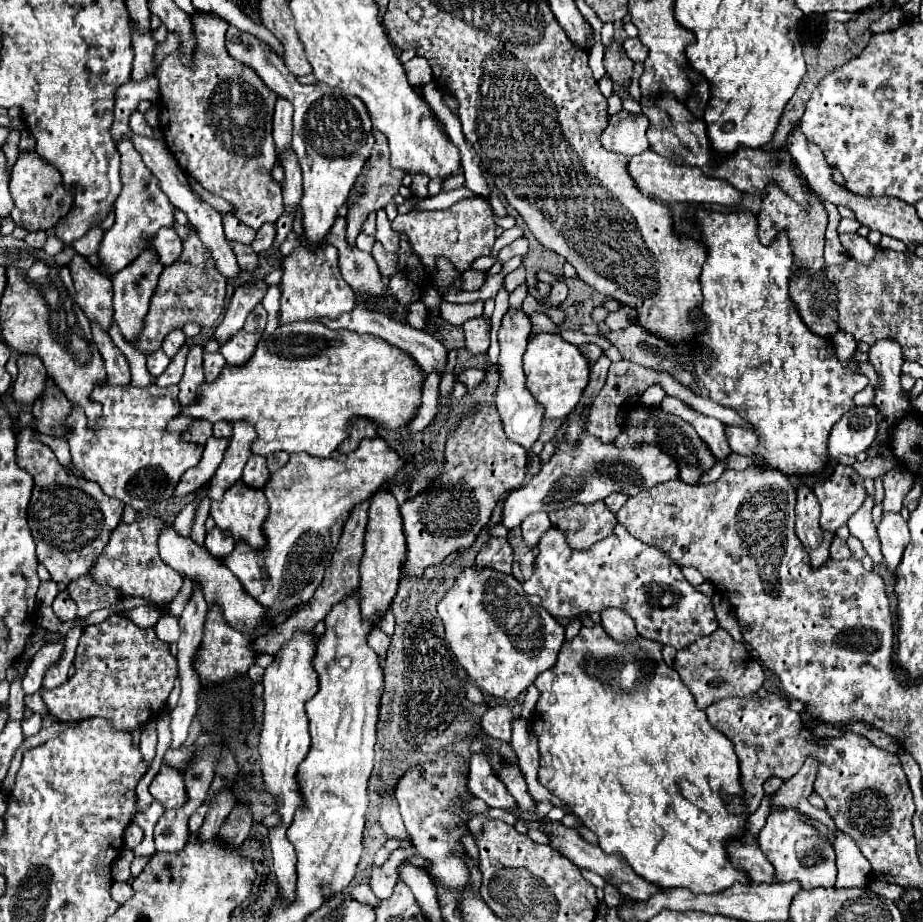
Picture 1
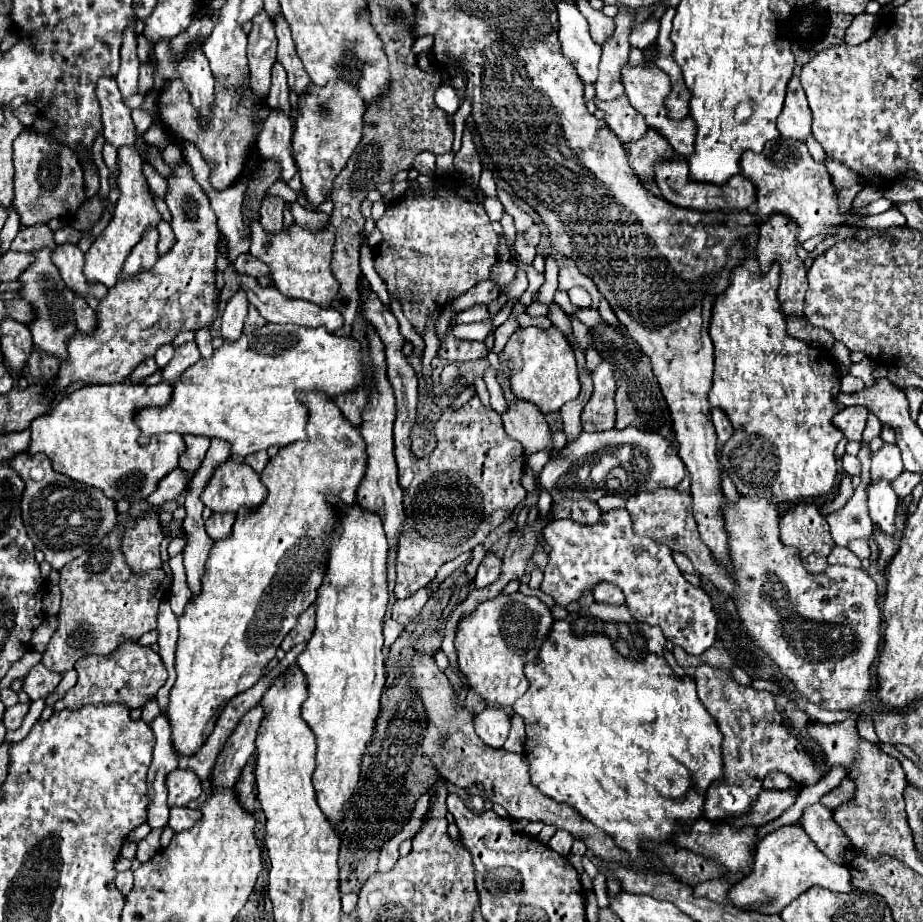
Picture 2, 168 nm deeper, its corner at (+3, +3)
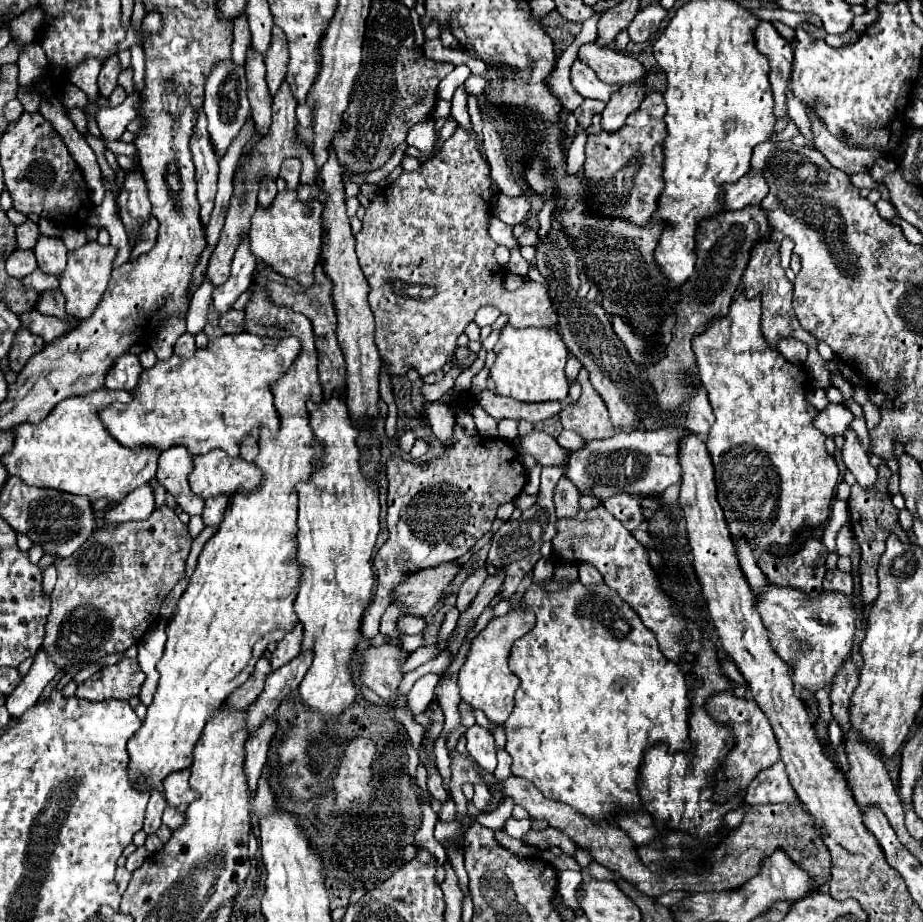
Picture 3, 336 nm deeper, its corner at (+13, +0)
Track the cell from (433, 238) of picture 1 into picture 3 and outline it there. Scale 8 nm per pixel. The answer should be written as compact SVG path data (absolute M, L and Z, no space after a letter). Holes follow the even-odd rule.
M457 127L453 137L443 143L433 159L425 161L413 173L401 173L401 177L391 187L385 187L365 211L363 231L355 237L357 257L363 275L369 281L369 305L375 315L375 343L391 375L405 375L413 367L425 377L441 369L447 363L447 357L455 353L457 337L483 305L499 307L501 313L509 315L513 327L557 325L551 299L541 283L529 281L513 293L503 289L505 271L493 257L497 243L487 233L489 209L493 203L487 173L489 169L479 153L475 133Z

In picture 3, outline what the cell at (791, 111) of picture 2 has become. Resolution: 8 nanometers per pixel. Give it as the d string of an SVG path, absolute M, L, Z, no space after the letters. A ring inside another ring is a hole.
M763 21L757 27L757 49L769 57L771 63L771 87L775 97L775 119L787 117L787 85L789 85L789 71L793 63L793 49L791 43L777 33L773 23Z

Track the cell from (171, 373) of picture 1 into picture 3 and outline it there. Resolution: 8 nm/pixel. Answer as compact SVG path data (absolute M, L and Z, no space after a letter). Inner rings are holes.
M183 333L183 335L177 339L173 351L175 351L175 355L191 357L191 353L197 351L197 347L195 347L195 337L189 337L189 333Z

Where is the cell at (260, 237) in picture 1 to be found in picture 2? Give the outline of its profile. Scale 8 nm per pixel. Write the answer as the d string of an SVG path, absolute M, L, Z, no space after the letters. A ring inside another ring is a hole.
M267 196L261 204L261 224L267 232L279 232L283 228L283 206L279 196Z

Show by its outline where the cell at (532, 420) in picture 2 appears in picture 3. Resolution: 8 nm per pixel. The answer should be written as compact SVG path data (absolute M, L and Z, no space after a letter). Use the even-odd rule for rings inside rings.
M533 429L529 435L521 437L519 441L519 453L531 455L539 465L567 465L567 457L563 447L545 431Z

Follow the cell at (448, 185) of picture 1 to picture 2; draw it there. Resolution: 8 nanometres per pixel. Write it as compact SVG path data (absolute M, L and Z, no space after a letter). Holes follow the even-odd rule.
M465 100L465 102L461 103L459 110L457 110L457 112L453 115L454 141L452 152L454 155L459 151L459 148L461 147L463 132L466 128L467 118L469 117L470 113L471 102L469 102L469 100Z

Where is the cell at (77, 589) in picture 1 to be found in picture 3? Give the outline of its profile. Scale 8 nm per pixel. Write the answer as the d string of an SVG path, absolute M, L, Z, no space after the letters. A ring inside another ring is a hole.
M163 505L161 509L155 509L151 513L149 519L145 521L127 521L127 523L119 523L119 525L103 525L101 529L97 529L87 541L83 547L79 547L77 553L73 553L71 557L67 559L55 559L53 561L53 567L57 569L57 585L51 593L51 613L47 617L47 625L45 625L45 637L43 637L43 645L41 649L53 659L53 663L57 667L69 667L69 665L81 665L81 663L91 663L91 661L97 661L99 657L107 655L107 653L115 653L115 651L125 651L129 649L131 645L139 643L143 639L143 633L147 633L147 629L151 629L157 619L159 619L159 609L161 609L161 603L163 599L169 595L169 591L173 589L173 585L183 577L185 573L185 559L189 555L189 549L191 549L191 535L187 531L187 525L179 521L179 517L175 515L173 509L169 509L167 505Z

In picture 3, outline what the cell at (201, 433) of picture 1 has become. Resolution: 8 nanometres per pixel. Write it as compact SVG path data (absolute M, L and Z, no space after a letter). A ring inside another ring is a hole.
M177 445L173 449L167 449L159 457L159 469L157 469L157 481L175 497L179 507L189 515L199 515L203 509L203 499L193 497L187 477L193 471L193 455L187 447Z

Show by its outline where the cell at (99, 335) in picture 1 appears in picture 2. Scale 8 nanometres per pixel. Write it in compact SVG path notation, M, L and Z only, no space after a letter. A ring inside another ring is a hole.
M75 296L73 314L75 314L75 326L79 332L91 332L95 328L95 312L87 306L85 298Z

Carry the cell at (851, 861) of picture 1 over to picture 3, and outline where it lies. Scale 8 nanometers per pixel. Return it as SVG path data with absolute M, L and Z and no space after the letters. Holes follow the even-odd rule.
M781 761L761 773L751 781L749 789L745 791L745 801L749 805L765 805L765 803L783 803L789 807L803 807L797 793L793 791L785 767Z

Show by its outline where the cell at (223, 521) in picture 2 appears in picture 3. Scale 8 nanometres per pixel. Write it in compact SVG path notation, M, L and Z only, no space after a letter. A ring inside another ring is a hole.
M213 497L213 499L207 499L205 501L205 507L203 507L203 523L205 525L211 525L211 527L217 527L225 515L225 509L229 505L229 497Z

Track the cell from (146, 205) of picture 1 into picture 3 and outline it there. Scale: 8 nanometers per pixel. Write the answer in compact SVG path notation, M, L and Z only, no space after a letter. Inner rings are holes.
M89 241L87 245L83 245L75 251L69 251L65 273L59 277L59 281L61 281L59 289L65 295L67 311L71 313L71 317L89 317L89 313L93 313L93 309L97 309L97 305L103 299L103 293L107 291L115 255L117 255L117 249L113 245L101 245L97 241Z

